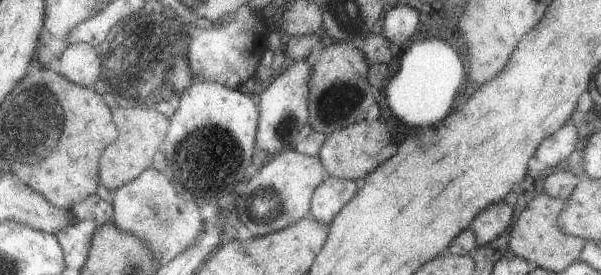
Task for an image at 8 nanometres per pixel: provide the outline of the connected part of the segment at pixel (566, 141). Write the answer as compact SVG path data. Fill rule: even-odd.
M562 126L558 132L542 140L534 158L540 160L546 166L546 170L551 171L553 166L574 152L576 144L578 144L578 139L574 126Z

